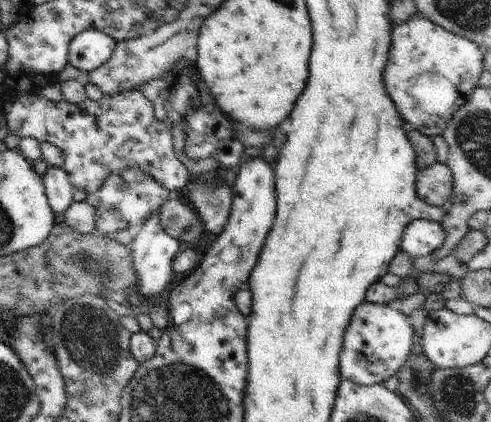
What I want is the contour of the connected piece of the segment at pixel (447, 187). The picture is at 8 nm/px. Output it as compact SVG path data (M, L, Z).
M436 162L417 172L418 198L435 207L442 207L453 194L452 171L446 163Z

